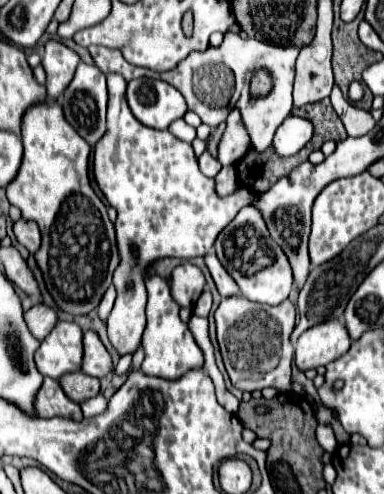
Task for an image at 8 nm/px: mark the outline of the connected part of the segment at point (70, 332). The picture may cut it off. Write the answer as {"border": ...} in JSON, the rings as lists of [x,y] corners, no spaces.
{"border":[[[59,321],[35,351],[35,365],[41,375],[59,379],[65,373],[79,371],[83,359],[81,327],[73,321]]]}

